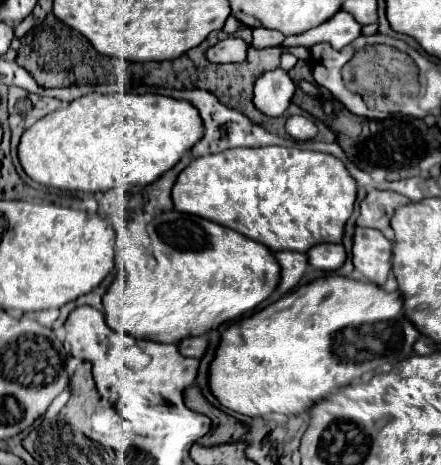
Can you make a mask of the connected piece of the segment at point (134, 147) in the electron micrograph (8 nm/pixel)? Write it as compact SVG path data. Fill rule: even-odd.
M87 94L27 128L19 140L17 154L25 174L37 184L79 192L103 192L111 188L127 192L129 188L143 188L155 182L163 172L173 168L201 134L203 124L199 124L199 114L185 100L159 94Z

